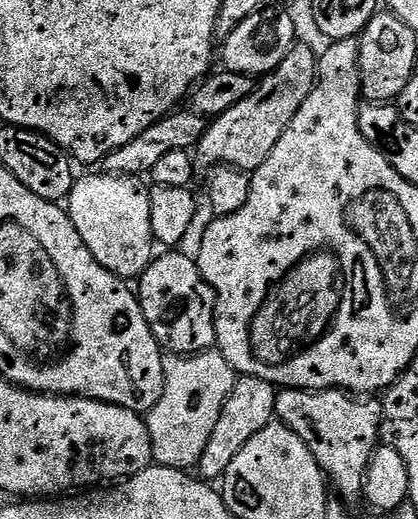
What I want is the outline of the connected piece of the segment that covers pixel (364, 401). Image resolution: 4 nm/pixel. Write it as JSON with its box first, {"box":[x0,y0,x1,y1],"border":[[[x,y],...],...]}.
{"box":[276,388,385,503],"border":[[[282,388],[277,394],[276,416],[280,424],[291,427],[307,443],[311,455],[319,463],[328,484],[337,488],[336,496],[346,503],[361,501],[365,492],[365,476],[373,453],[379,447],[381,436],[381,418],[385,416],[385,406],[376,396],[350,395],[343,389],[287,389]]]}

